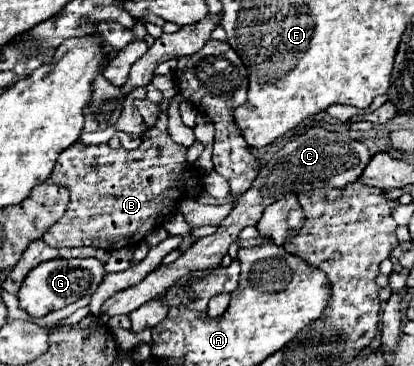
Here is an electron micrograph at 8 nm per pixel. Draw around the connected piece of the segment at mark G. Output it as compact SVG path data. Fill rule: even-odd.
M74 258L74 260L50 260L44 262L40 266L36 266L26 280L22 282L22 288L18 292L18 300L20 300L20 308L24 312L28 312L32 318L42 318L48 312L60 310L76 300L80 300L82 296L90 296L96 292L98 284L104 278L104 264L96 258Z

